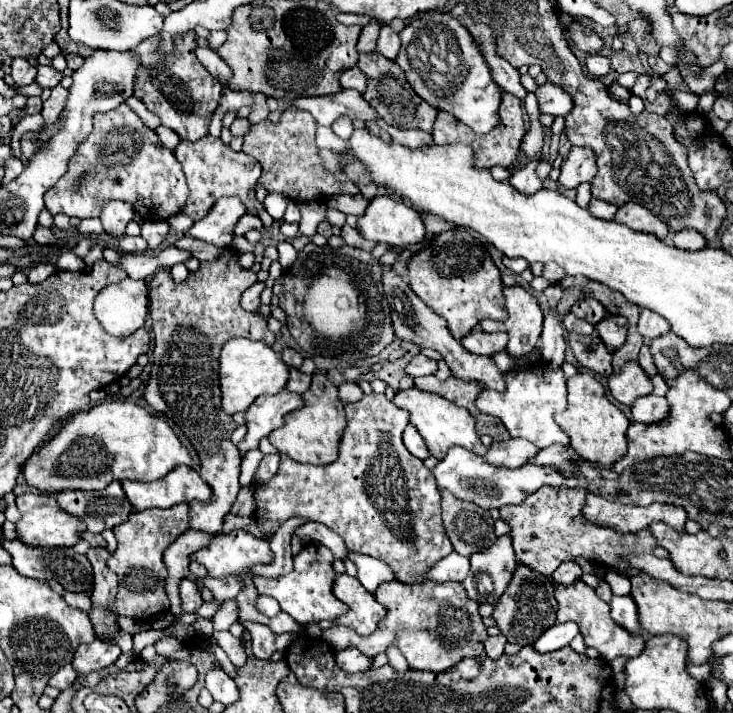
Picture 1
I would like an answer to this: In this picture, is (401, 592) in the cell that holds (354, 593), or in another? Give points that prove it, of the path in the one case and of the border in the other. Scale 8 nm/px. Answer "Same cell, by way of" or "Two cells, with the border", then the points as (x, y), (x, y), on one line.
Two cells, with the border (336, 625), (349, 627), (349, 629), (362, 636), (371, 635), (373, 631), (376, 631), (383, 617), (387, 615), (387, 608), (375, 599), (374, 594)

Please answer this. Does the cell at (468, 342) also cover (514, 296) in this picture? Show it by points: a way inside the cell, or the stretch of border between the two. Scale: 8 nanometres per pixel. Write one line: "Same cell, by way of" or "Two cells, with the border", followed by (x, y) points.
Two cells, with the border (479, 327), (485, 333), (491, 334), (494, 332), (504, 332), (504, 334), (508, 336), (507, 352)

